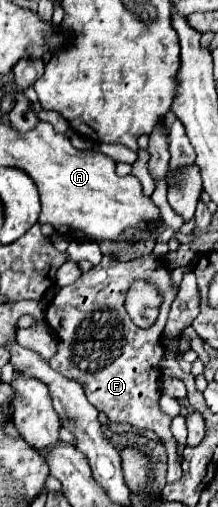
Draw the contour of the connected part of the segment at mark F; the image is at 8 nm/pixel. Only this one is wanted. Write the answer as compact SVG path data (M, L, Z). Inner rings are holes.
M105 255L99 265L95 265L91 271L85 271L73 285L63 287L49 303L45 315L57 337L57 353L51 357L53 369L57 369L63 377L77 381L83 387L87 401L97 411L105 413L109 421L125 421L133 427L155 431L165 441L169 453L169 483L181 479L183 473L177 459L177 443L169 429L171 417L159 407L159 361L165 353L165 349L161 347L161 335L169 315L169 311L165 311L165 305L171 305L175 301L177 291L179 287L173 285L171 273L155 255L145 255L127 263L115 261L113 257ZM137 279L155 283L165 297L161 315L151 329L133 325L123 305L131 283Z

